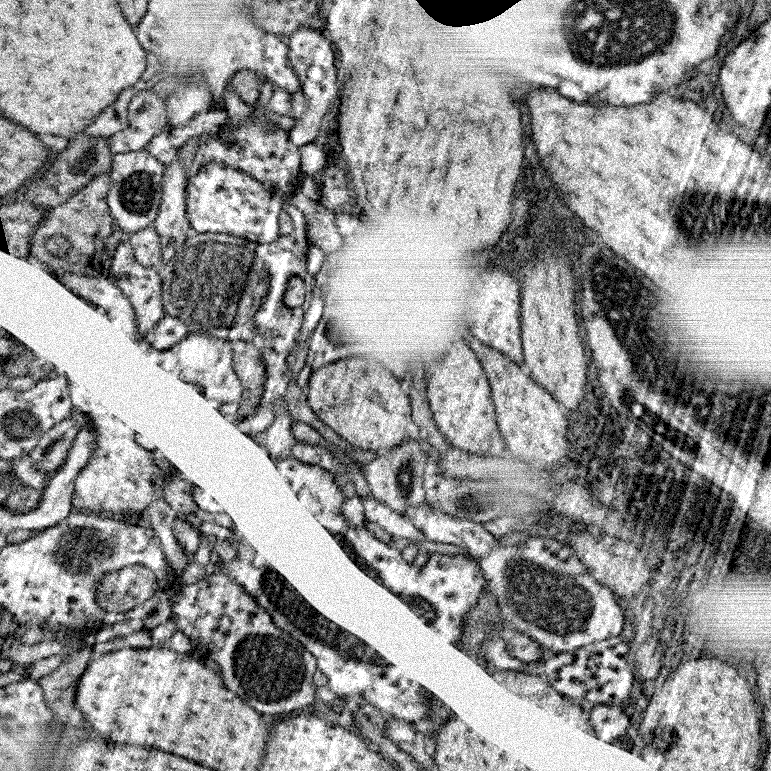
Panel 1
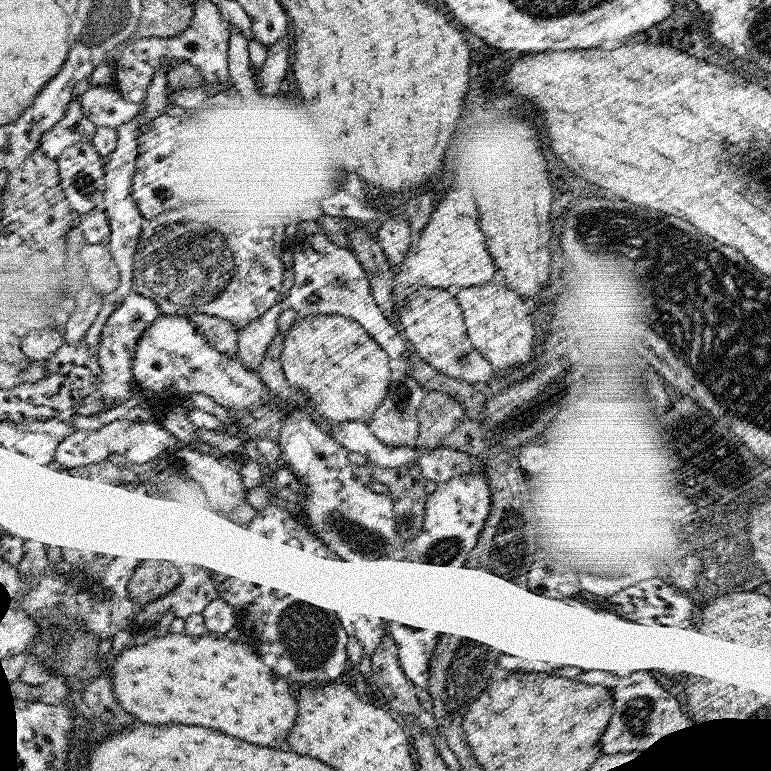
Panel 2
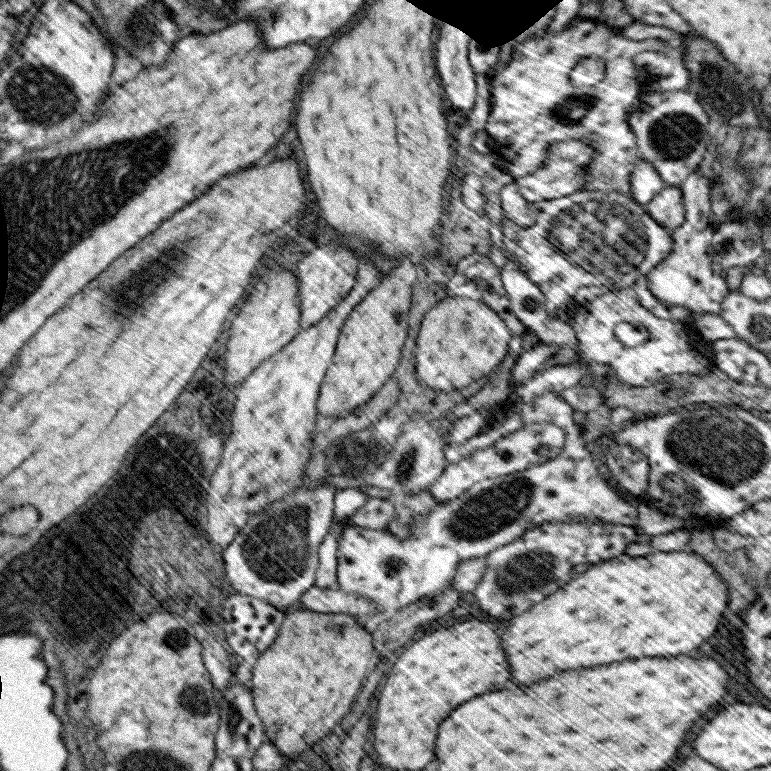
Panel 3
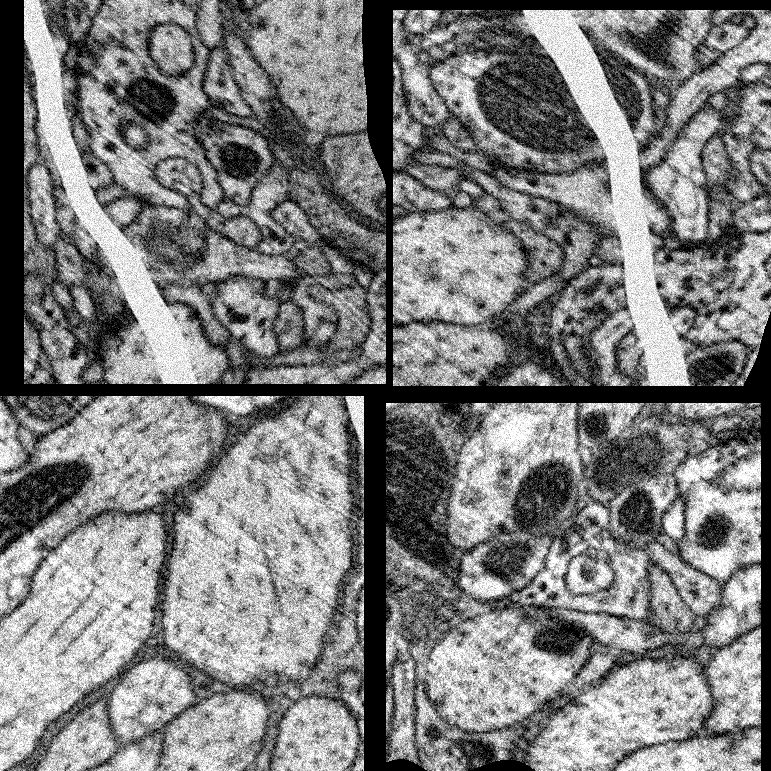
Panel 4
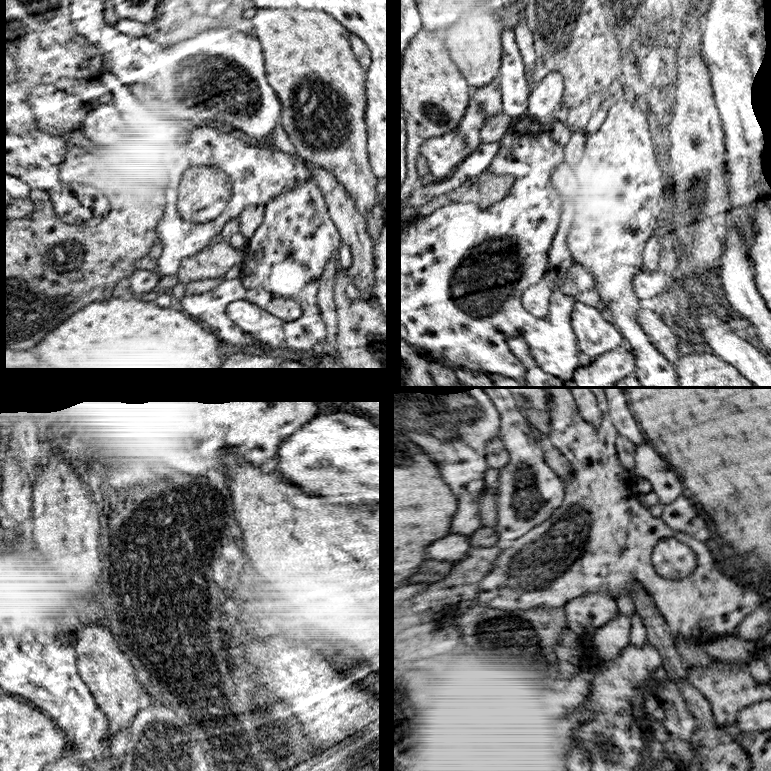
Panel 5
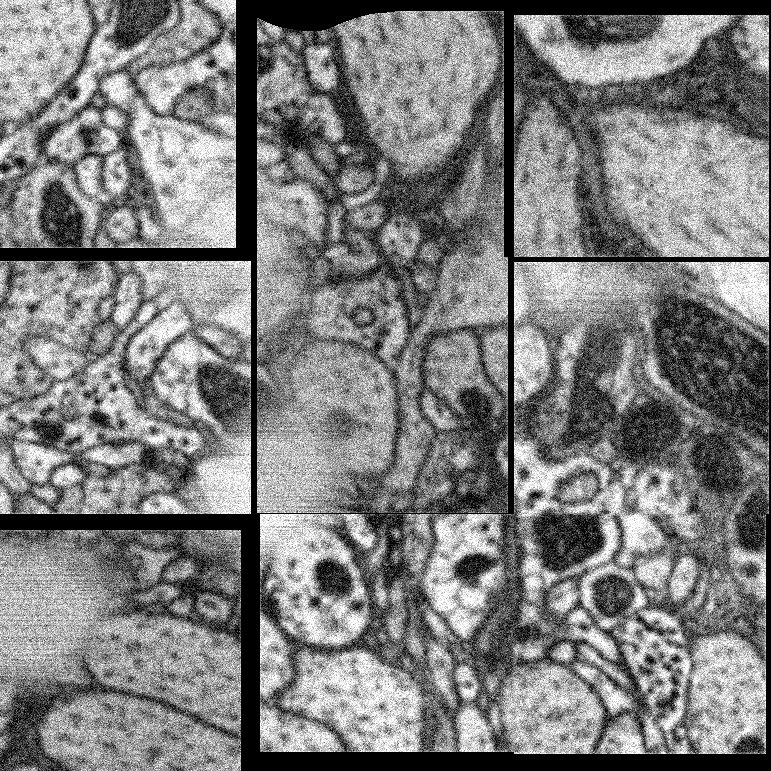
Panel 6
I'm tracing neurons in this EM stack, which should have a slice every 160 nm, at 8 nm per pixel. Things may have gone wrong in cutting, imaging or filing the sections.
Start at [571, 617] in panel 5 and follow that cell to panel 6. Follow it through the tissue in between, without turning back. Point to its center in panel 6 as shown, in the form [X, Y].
[265, 153]

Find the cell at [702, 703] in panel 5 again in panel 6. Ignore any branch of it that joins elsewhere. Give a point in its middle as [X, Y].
[331, 318]

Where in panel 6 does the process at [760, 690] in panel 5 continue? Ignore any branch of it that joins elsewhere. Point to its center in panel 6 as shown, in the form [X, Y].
[350, 258]

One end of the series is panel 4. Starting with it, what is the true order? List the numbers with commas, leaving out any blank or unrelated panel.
4, 3, 1, 2, 6, 5

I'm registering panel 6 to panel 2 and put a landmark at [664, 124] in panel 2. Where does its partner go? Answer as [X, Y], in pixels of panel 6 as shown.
[684, 181]

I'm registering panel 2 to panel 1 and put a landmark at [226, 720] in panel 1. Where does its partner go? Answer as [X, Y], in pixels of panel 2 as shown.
[270, 695]

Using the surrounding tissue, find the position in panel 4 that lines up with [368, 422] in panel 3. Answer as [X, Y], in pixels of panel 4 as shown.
[616, 438]

